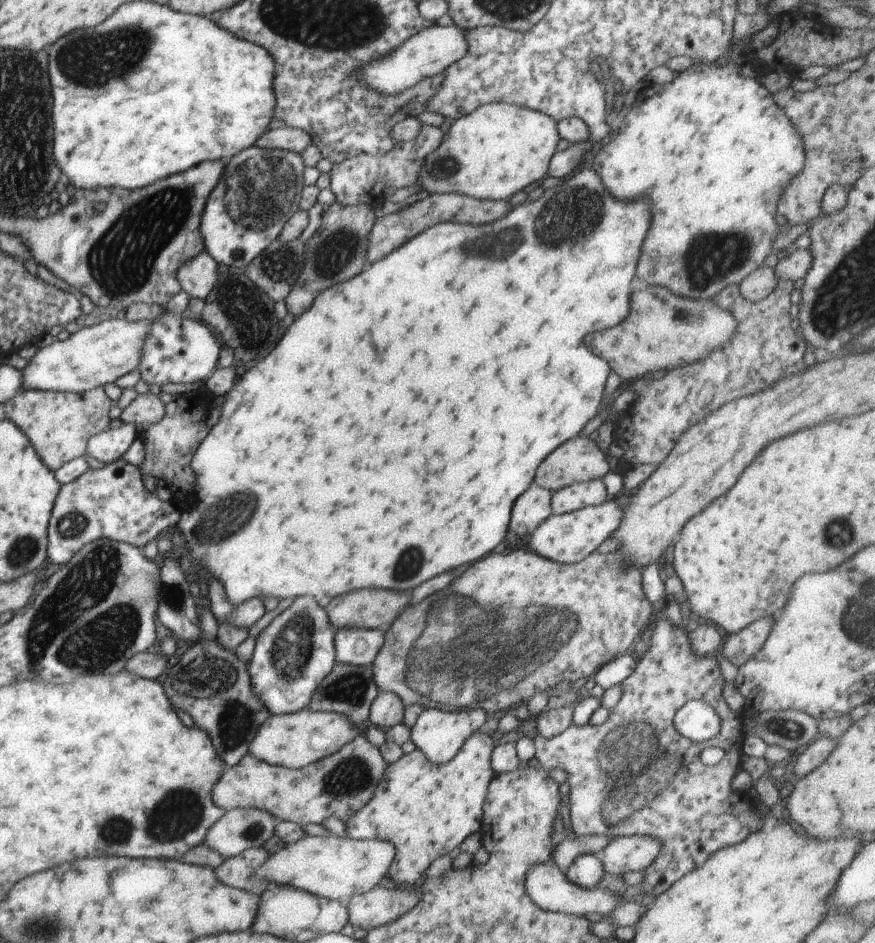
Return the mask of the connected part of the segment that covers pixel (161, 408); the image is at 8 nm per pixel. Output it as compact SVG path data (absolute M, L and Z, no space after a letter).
M147 390L140 393L121 414L124 423L138 425L145 430L151 424L157 423L164 418L166 405L156 393Z

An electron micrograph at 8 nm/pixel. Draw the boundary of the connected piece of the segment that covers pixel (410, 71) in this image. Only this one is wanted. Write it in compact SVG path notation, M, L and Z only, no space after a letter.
M456 25L422 29L418 34L411 36L403 45L385 57L378 57L369 65L361 67L357 79L365 87L378 91L381 95L395 95L403 90L410 89L426 78L446 71L447 68L460 60L469 47L464 30Z

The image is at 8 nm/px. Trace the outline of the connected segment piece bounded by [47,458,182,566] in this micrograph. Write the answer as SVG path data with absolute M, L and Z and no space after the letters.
M116 459L61 486L47 528L48 558L62 566L82 546L98 539L120 541L142 550L150 540L176 526L181 513L174 501L162 501L144 487L136 465Z

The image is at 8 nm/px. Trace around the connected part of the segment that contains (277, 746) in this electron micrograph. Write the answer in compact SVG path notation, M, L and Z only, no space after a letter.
M304 707L293 713L270 715L250 743L249 752L268 764L297 769L338 752L364 731L363 727L353 725L346 715L313 711Z

